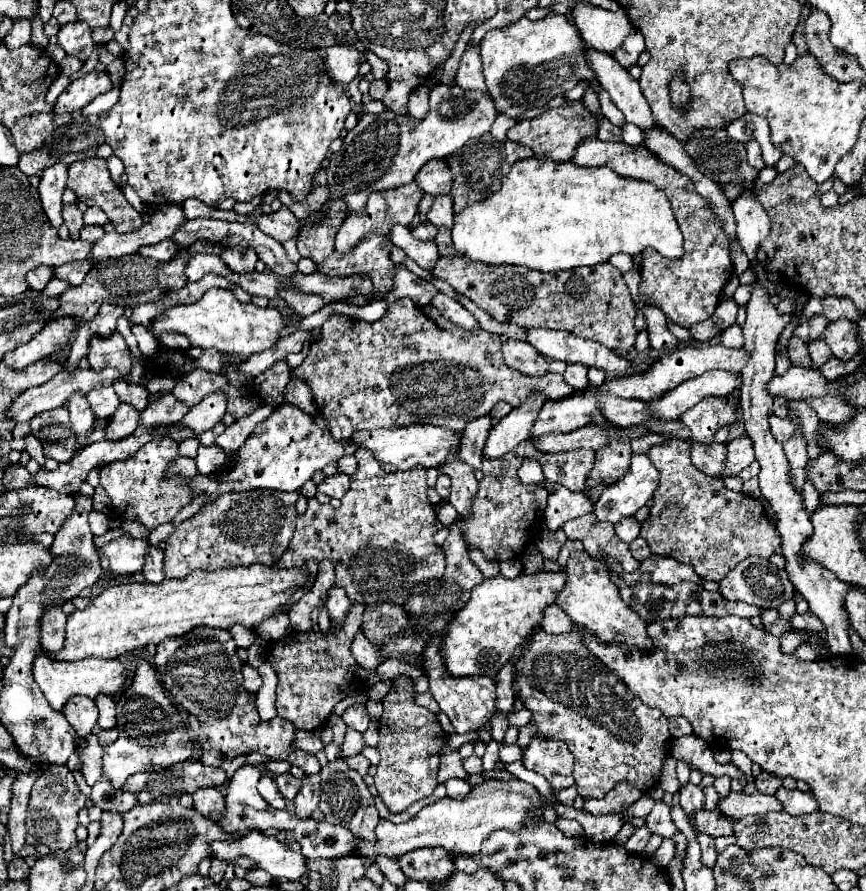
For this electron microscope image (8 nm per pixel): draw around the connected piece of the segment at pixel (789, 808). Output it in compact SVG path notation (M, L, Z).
M781 787L775 797L779 797L779 801L783 803L783 809L789 813L789 815L809 815L809 813L815 813L819 811L819 805L817 805L817 799L815 795L809 791L809 793L803 793L799 789L785 789Z

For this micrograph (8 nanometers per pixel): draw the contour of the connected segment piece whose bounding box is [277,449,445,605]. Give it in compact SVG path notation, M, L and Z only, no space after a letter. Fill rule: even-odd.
M357 449L355 453L359 467L351 477L351 487L341 499L341 507L333 509L331 505L321 505L317 499L309 499L309 507L303 515L297 517L297 527L289 547L283 557L277 561L281 569L303 567L309 559L331 559L335 563L335 585L347 591L351 601L361 601L365 605L393 601L395 605L403 605L407 597L413 593L415 585L429 581L433 577L441 577L445 573L445 557L443 549L435 547L435 511L427 499L427 469L417 465L409 471L401 473L385 473L373 453L367 449Z

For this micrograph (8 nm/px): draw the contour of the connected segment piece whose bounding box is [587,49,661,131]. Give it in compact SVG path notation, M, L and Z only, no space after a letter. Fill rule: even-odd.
M587 49L589 65L595 71L597 81L607 89L611 101L623 111L625 119L637 125L641 131L651 131L661 127L653 117L651 105L645 99L639 81L631 77L609 53L601 53L595 49Z

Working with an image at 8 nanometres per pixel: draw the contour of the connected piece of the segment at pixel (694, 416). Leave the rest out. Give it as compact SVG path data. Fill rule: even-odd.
M703 397L689 411L681 413L681 421L689 425L693 441L713 443L713 435L721 427L731 427L737 421L737 403L731 403L727 397Z

